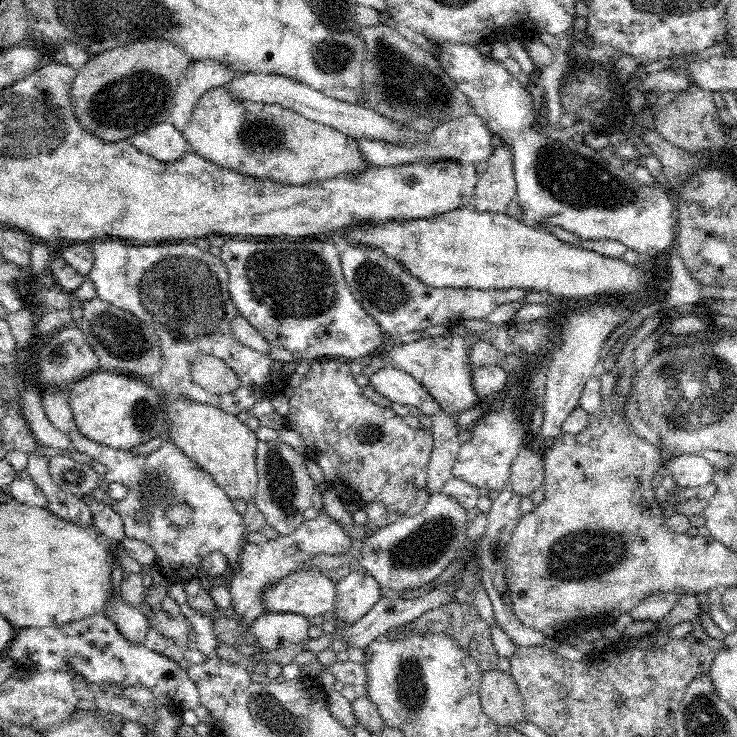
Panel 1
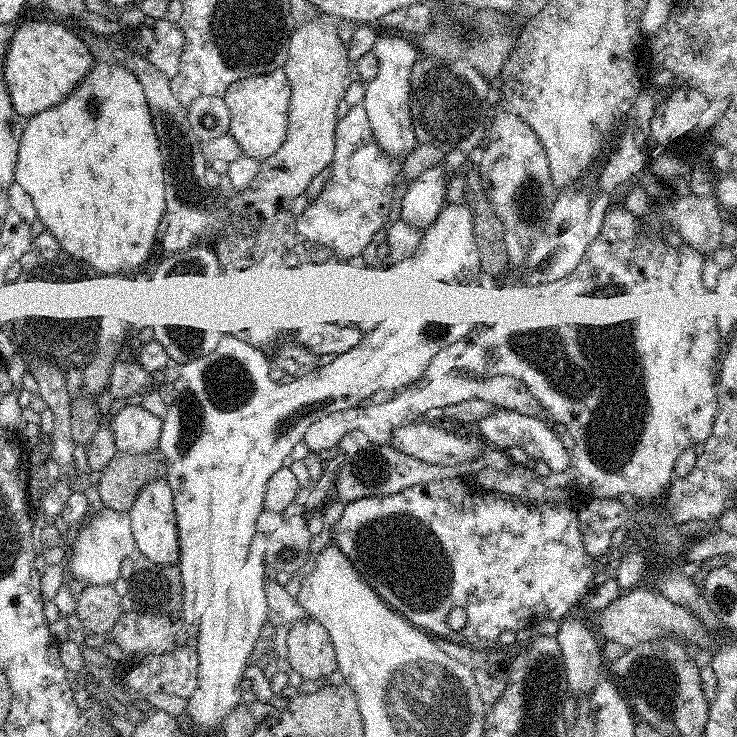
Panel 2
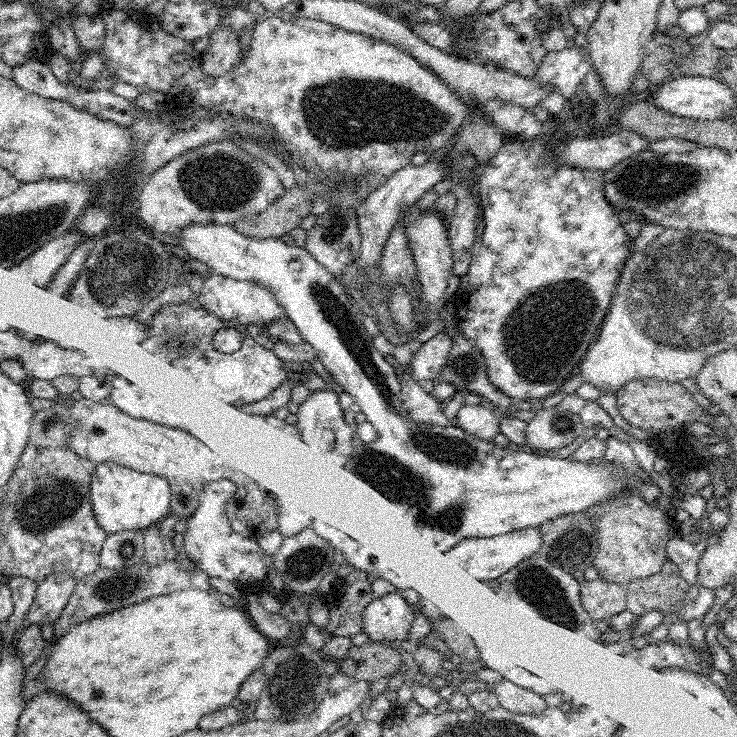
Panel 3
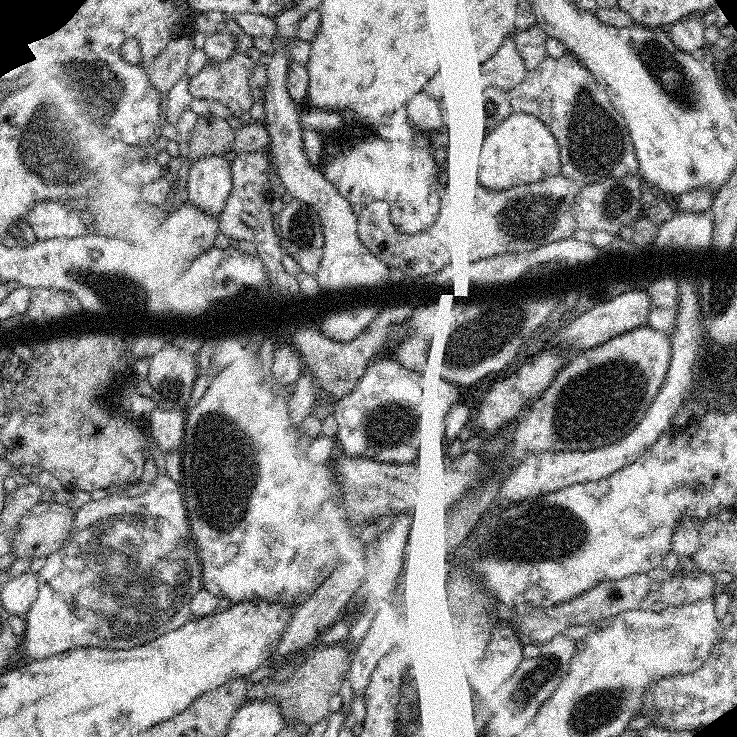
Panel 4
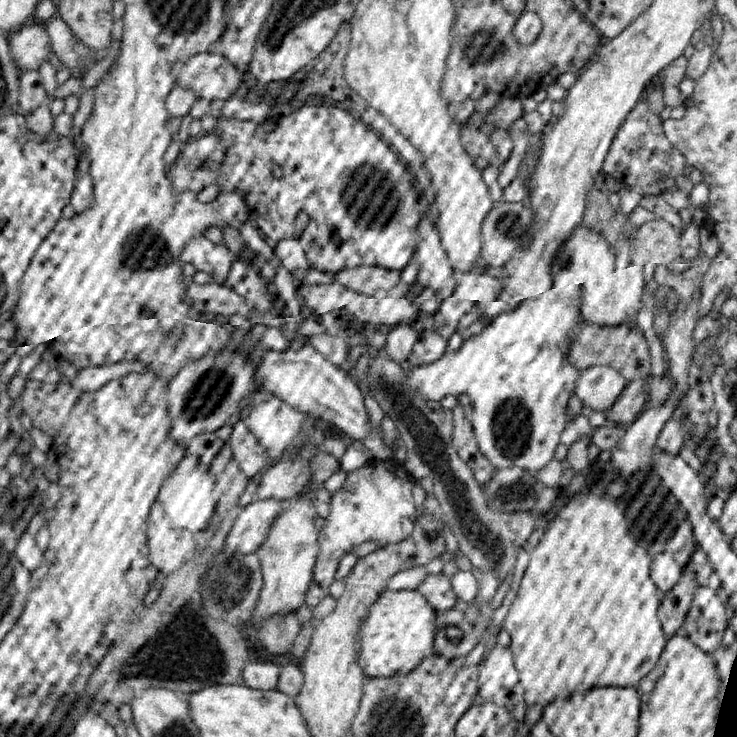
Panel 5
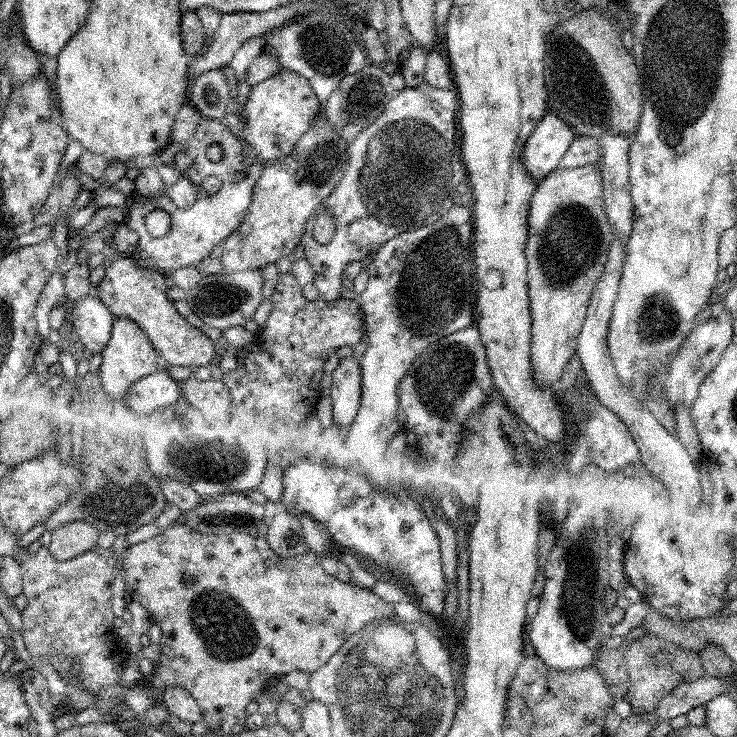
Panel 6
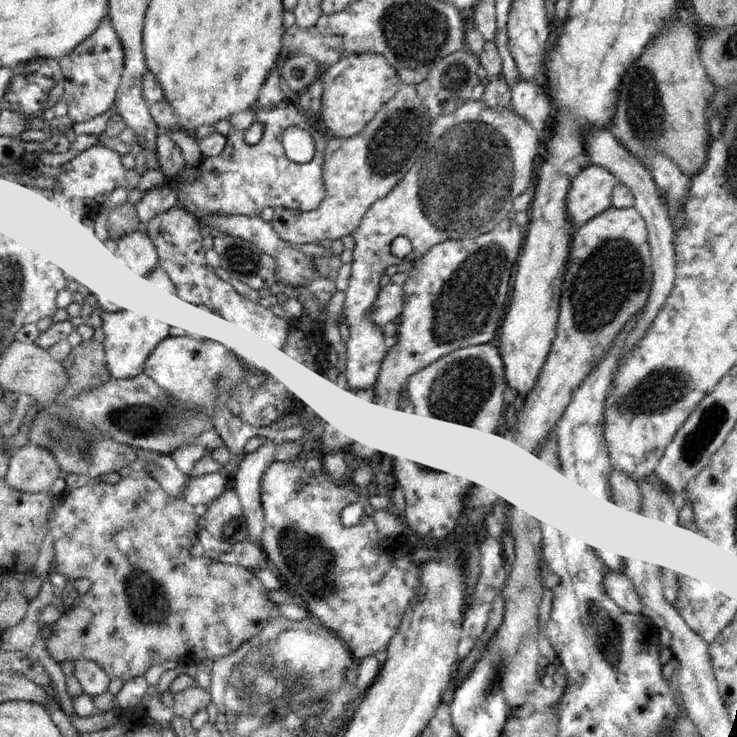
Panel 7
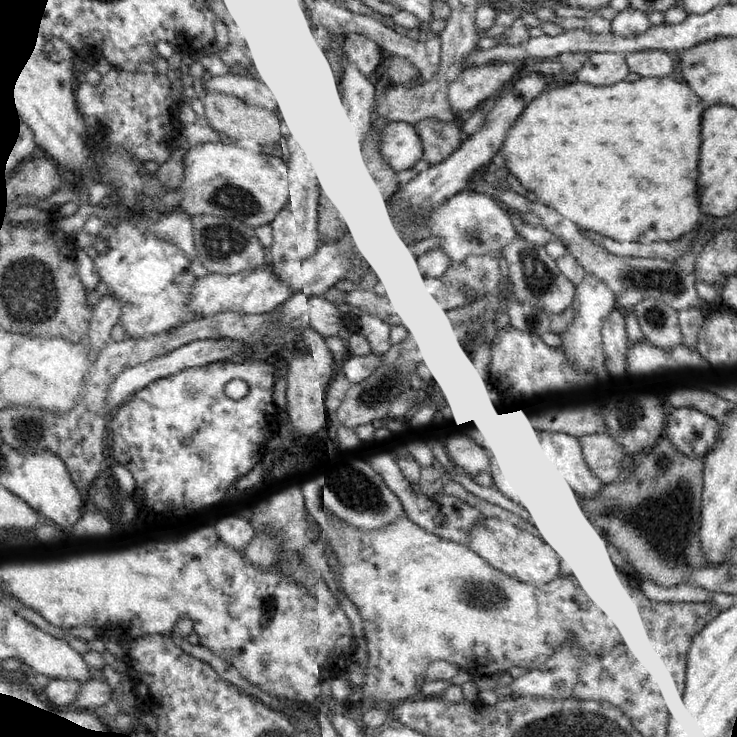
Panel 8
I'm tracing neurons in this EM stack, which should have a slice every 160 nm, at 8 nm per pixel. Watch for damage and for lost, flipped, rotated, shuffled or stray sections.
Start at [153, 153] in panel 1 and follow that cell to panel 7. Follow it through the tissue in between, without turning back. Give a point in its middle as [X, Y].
[591, 194]

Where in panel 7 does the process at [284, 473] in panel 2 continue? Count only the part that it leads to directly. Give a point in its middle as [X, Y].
[246, 479]

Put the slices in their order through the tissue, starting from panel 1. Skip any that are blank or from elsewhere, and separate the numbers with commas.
1, 6, 7, 4, 3, 2, 5, 8

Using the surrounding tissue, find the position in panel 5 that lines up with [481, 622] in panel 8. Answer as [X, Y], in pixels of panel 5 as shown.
[102, 500]

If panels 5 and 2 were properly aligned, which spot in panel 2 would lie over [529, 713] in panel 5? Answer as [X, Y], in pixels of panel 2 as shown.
[123, 67]

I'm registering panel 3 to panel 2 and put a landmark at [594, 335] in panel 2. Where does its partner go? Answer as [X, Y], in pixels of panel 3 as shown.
[332, 138]

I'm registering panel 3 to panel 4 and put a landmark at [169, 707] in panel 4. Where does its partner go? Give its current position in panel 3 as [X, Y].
[722, 159]

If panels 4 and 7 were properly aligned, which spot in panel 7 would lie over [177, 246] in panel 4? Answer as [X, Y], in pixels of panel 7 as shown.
[131, 360]

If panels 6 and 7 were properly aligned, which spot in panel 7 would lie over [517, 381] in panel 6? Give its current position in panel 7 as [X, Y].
[530, 398]

